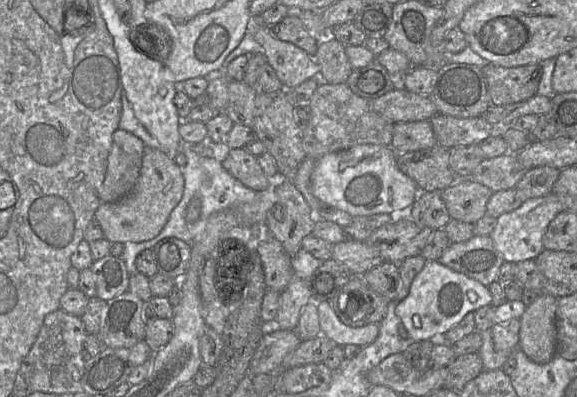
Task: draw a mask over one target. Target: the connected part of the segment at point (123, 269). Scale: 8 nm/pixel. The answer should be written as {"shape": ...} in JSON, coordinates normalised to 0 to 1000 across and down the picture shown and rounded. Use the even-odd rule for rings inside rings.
{"shape":[[[187,640],[163,657],[158,680],[166,705],[166,748],[185,761],[224,733],[227,695],[211,650]]]}

